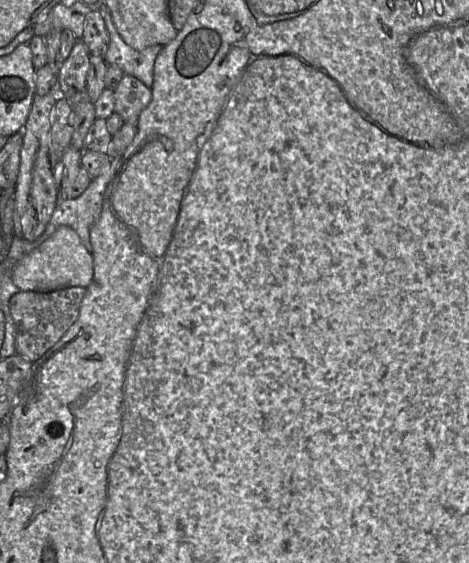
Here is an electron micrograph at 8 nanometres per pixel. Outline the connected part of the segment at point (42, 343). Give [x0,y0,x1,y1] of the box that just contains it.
[9,287,87,362]

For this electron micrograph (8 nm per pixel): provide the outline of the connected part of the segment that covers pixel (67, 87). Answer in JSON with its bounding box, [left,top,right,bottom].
[58,40,90,97]

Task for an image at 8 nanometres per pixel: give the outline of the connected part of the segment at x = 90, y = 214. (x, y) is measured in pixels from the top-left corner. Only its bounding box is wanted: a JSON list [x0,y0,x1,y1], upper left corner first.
[38,157,120,253]

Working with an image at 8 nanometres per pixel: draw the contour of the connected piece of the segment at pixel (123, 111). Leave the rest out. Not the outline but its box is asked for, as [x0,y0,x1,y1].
[114,74,152,124]

